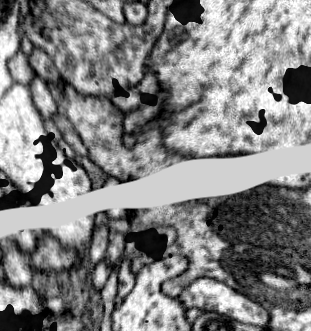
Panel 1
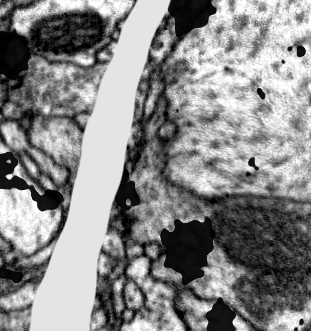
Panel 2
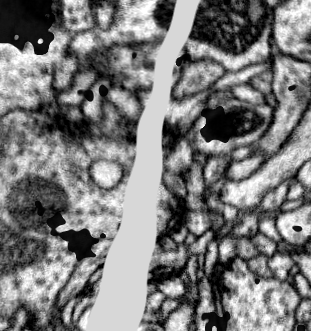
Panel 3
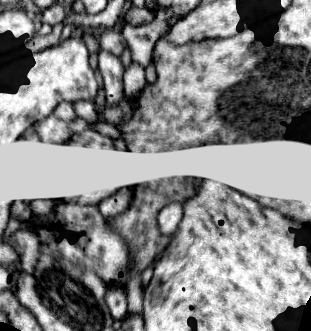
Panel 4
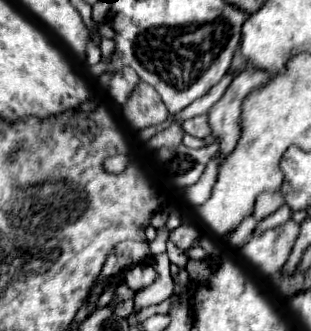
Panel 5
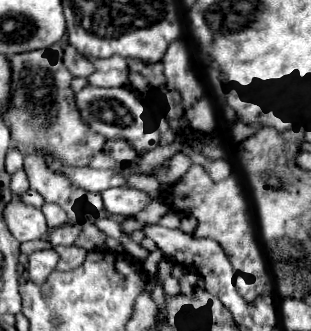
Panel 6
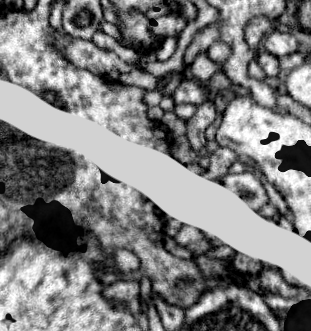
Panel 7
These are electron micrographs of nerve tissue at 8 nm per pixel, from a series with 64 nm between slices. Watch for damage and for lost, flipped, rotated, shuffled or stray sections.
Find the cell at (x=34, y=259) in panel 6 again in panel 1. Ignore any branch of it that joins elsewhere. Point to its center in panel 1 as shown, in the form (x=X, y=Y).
(x=15, y=269)

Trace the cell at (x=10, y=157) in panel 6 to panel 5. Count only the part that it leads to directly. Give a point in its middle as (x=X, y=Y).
(x=268, y=204)

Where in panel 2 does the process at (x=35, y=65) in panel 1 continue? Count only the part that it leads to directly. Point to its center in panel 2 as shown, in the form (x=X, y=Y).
(x=10, y=112)

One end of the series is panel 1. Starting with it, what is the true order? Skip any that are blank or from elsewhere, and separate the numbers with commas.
1, 2, 4, 7, 5, 3, 6

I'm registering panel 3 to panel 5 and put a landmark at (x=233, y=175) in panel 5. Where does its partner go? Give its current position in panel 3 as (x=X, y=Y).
(x=290, y=142)

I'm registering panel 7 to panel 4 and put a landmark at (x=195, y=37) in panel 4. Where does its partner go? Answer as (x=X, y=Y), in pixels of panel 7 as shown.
(x=113, y=76)

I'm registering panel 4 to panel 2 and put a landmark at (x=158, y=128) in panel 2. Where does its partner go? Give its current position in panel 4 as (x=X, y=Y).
(x=156, y=218)

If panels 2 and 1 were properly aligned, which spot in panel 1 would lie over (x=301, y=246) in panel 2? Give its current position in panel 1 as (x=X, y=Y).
(x=286, y=226)

